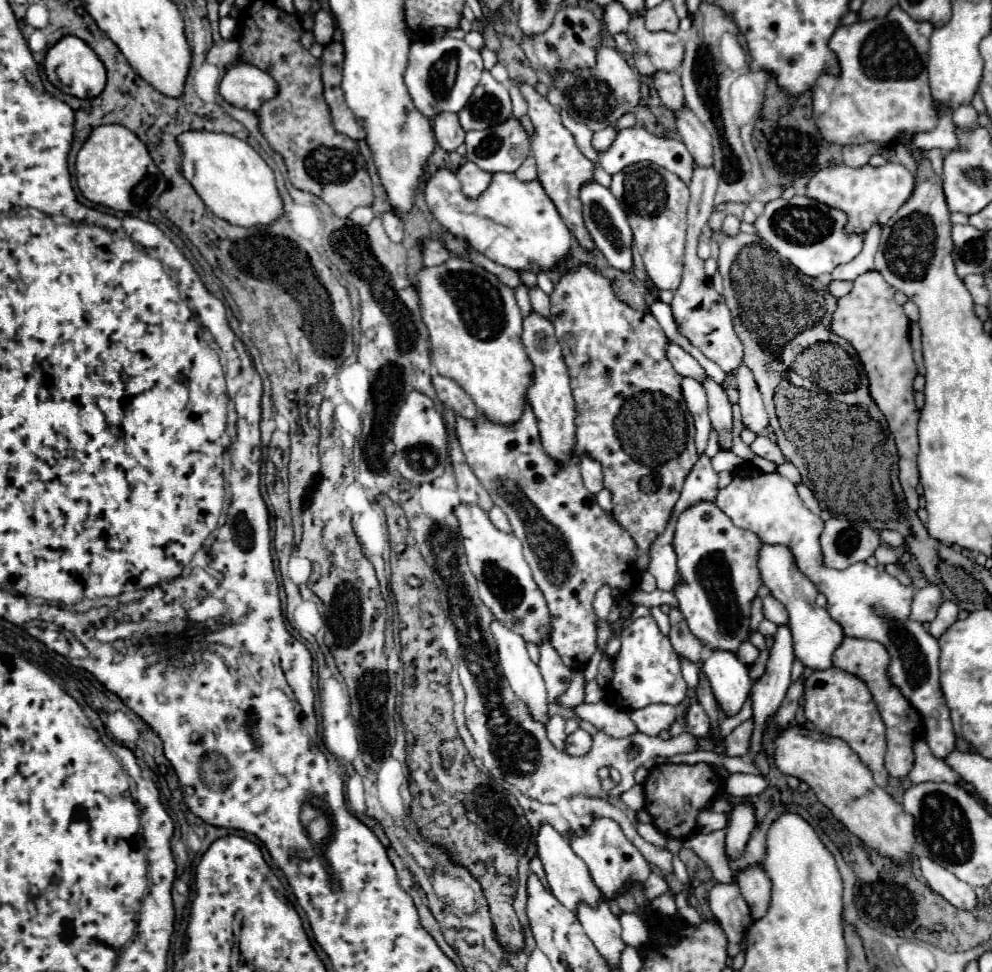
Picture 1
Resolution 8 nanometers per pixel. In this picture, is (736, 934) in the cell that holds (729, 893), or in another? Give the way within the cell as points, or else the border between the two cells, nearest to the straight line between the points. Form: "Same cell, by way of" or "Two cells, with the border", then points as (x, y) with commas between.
Same cell, by way of (720, 908)

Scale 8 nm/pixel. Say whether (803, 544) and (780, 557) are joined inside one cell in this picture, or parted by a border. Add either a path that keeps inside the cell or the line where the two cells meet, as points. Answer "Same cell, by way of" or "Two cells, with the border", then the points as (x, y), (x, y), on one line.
Two cells, with the border (763, 544), (782, 545), (789, 548), (798, 570), (816, 586), (819, 593)

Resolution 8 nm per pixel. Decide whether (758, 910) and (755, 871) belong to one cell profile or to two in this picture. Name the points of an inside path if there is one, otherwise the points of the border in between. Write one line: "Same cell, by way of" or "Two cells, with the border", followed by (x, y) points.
Same cell, by way of (761, 893)

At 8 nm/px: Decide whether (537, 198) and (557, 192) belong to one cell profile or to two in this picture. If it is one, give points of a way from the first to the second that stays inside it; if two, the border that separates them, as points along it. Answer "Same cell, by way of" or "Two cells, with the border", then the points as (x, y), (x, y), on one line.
Two cells, with the border (538, 179), (546, 194), (548, 194), (548, 198), (556, 206), (556, 210), (558, 210), (558, 214), (564, 220), (564, 224), (572, 233), (574, 240)

